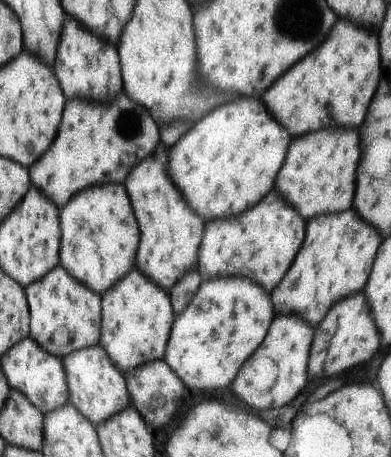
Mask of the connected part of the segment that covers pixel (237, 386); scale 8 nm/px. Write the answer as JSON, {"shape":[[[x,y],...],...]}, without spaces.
{"shape":[[[276,314],[264,344],[246,359],[236,378],[232,380],[230,390],[249,406],[260,410],[290,404],[308,382],[308,350],[312,338],[314,328],[308,322],[296,318],[296,314]]]}

